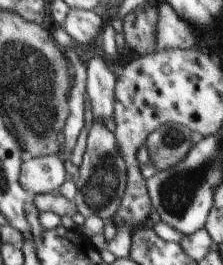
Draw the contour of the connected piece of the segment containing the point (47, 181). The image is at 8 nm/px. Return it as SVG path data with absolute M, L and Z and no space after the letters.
M58 154L23 161L18 177L23 189L33 197L59 190L60 185L67 179L64 162Z

